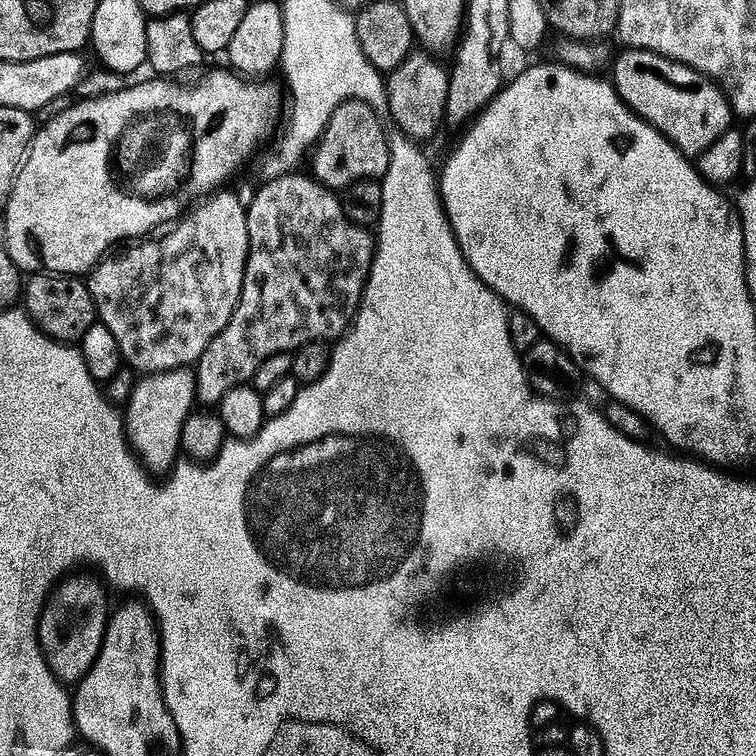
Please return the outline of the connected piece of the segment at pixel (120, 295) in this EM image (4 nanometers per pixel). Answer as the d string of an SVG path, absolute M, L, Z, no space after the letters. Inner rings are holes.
M221 190L207 198L201 199L193 207L197 208L192 213L189 211L183 219L171 225L171 228L173 228L169 236L164 236L161 240L148 238L143 242L133 243L131 246L123 249L125 252L121 256L115 256L116 254L105 256L99 266L92 269L90 275L87 277L86 283L90 294L94 298L94 306L96 307L99 323L104 324L106 330L110 330L110 334L114 334L114 339L118 341L118 350L122 350L122 354L124 355L124 364L137 373L151 374L174 371L179 368L191 369L193 366L199 364L202 354L206 354L210 342L214 342L214 338L218 338L218 334L222 334L222 330L226 330L230 318L234 318L234 310L242 298L242 286L244 285L244 275L246 274L246 266L248 265L250 230L248 229L248 209L245 201L240 201L234 193L228 191Z

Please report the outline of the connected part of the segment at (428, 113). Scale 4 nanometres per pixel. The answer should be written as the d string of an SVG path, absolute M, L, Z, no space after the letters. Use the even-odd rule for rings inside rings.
M415 51L401 66L389 73L386 80L389 119L394 120L394 126L404 136L417 142L434 137L446 120L451 75L445 65L443 67L435 60L433 55L425 51Z

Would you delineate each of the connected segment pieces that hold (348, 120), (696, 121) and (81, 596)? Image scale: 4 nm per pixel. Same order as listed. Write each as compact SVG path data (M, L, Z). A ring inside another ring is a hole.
M345 99L333 112L311 153L310 172L314 179L333 190L343 190L363 180L383 181L390 170L392 151L388 145L389 133L384 133L384 124L380 120L383 120L381 113L374 111L369 104Z
M627 49L614 64L613 87L631 110L644 116L684 156L697 158L733 127L734 113L724 90L707 75L647 49Z
M69 575L52 589L40 616L40 649L44 651L44 661L48 663L48 669L68 686L79 684L86 674L90 674L102 650L110 615L105 585L95 575L80 575Z

